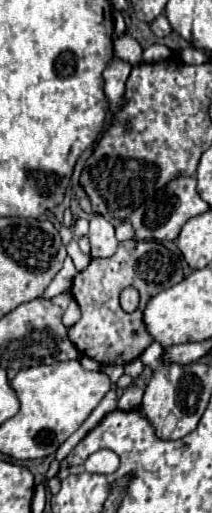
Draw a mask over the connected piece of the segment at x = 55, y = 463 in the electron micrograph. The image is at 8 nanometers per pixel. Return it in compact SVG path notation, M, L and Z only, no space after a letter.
M112 388L112 390L104 396L104 400L94 408L94 412L88 416L88 420L84 420L84 424L82 424L82 426L80 426L80 428L78 428L78 430L76 430L76 432L58 448L58 450L56 450L55 458L50 463L46 473L46 481L57 474L60 468L60 462L68 456L68 452L70 452L70 450L72 450L72 448L74 448L74 446L92 430L92 428L96 428L96 424L98 424L108 412L112 412L112 410L116 408L116 398L118 398L118 396L116 396L116 390Z

